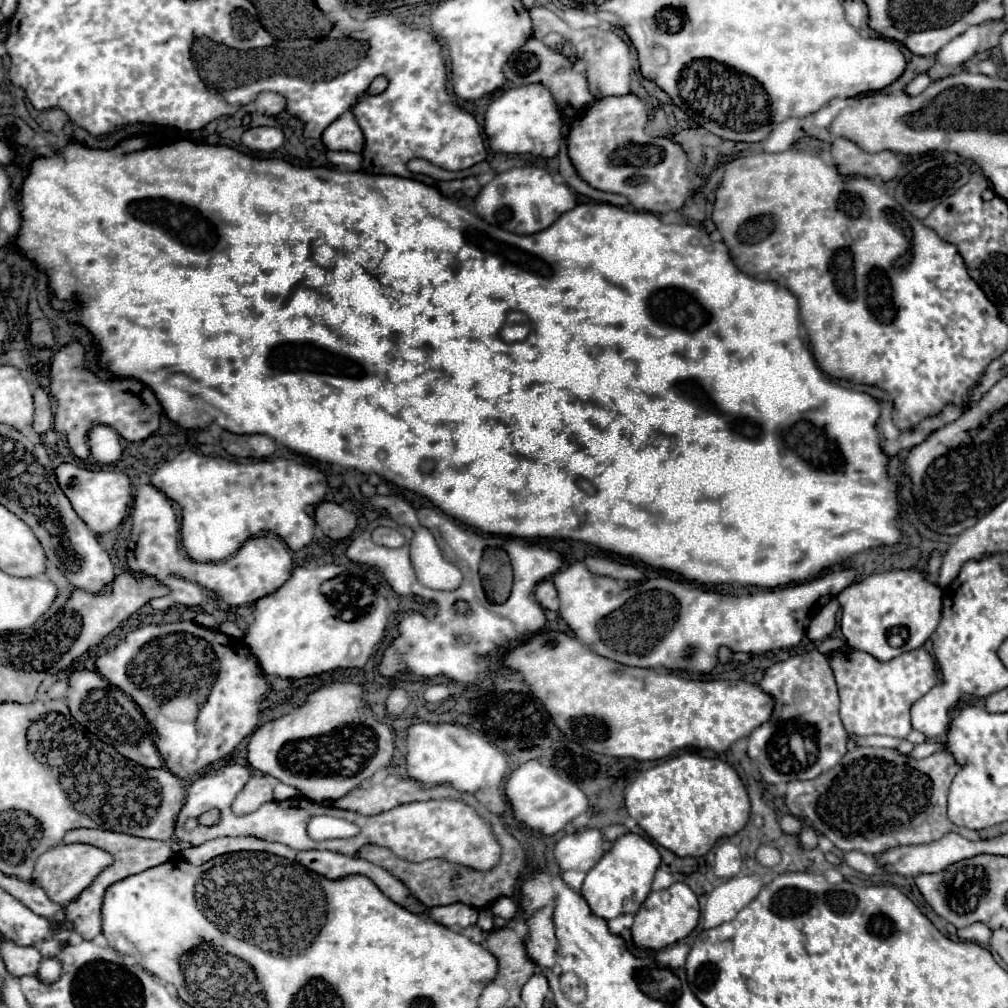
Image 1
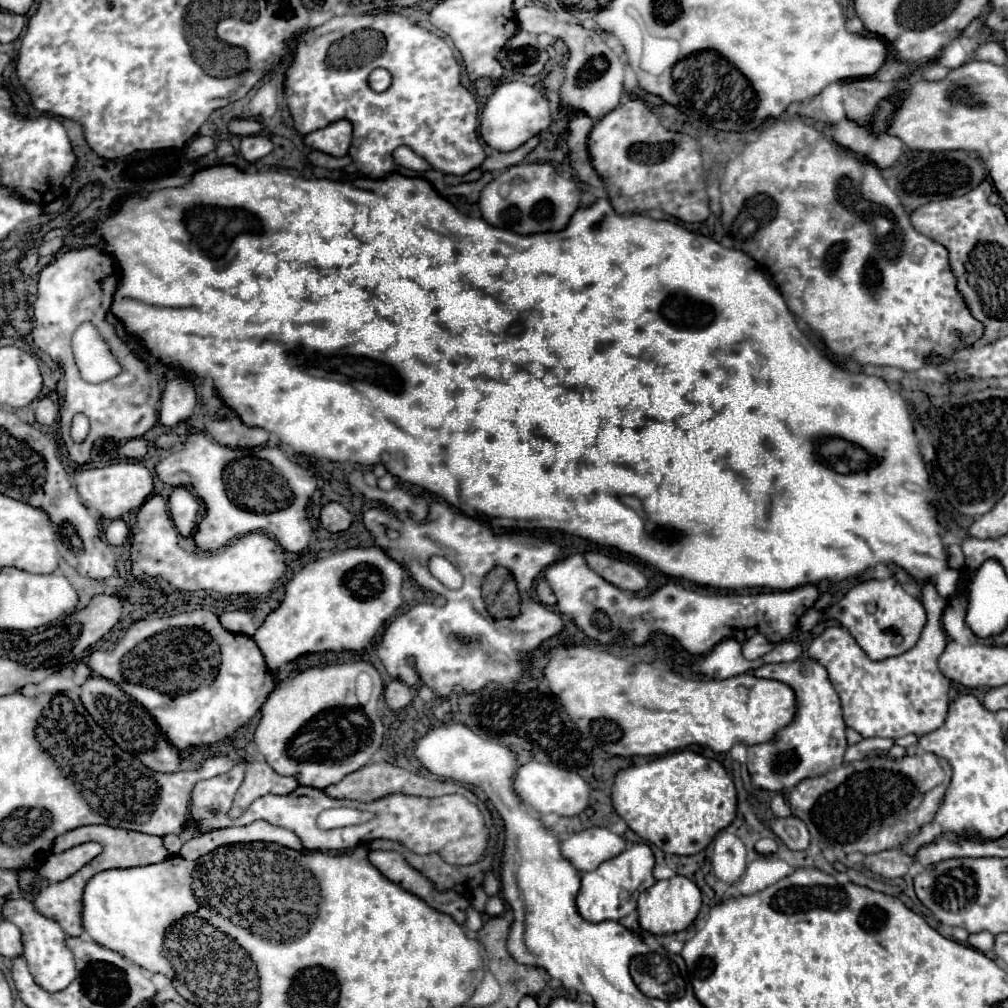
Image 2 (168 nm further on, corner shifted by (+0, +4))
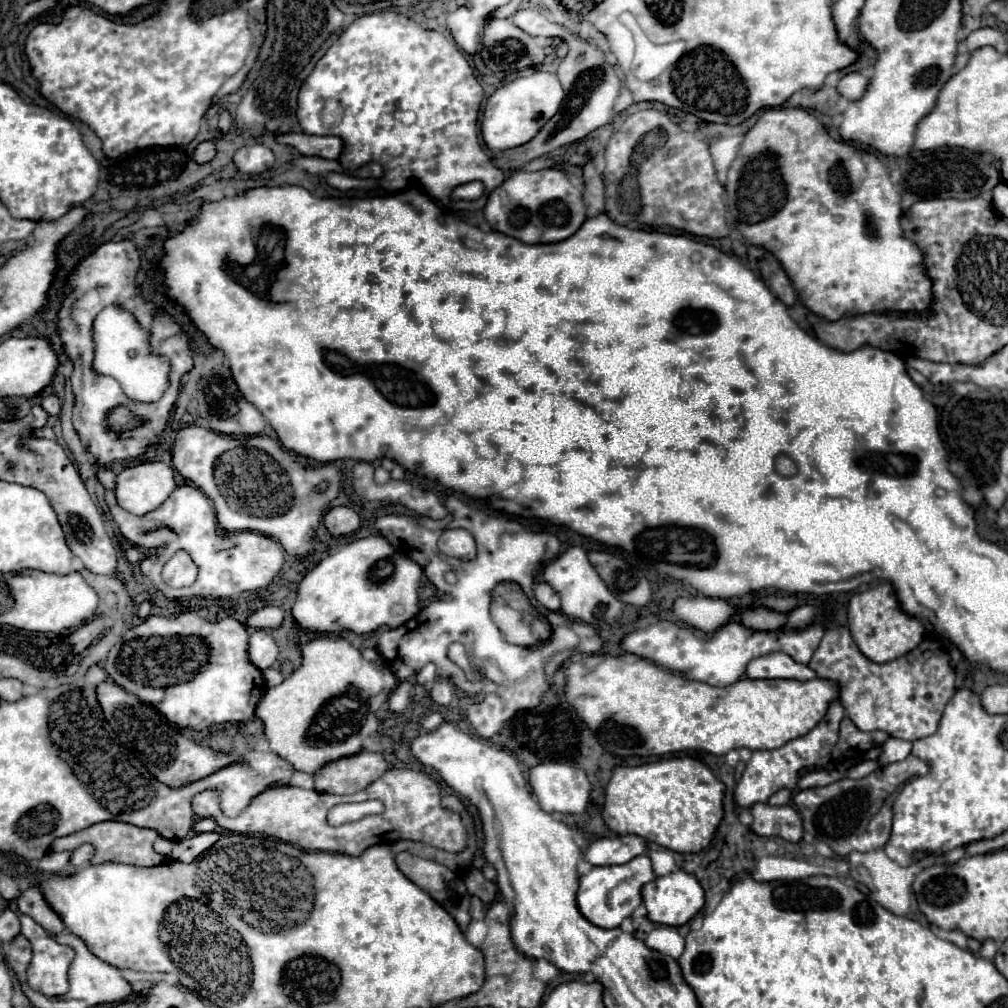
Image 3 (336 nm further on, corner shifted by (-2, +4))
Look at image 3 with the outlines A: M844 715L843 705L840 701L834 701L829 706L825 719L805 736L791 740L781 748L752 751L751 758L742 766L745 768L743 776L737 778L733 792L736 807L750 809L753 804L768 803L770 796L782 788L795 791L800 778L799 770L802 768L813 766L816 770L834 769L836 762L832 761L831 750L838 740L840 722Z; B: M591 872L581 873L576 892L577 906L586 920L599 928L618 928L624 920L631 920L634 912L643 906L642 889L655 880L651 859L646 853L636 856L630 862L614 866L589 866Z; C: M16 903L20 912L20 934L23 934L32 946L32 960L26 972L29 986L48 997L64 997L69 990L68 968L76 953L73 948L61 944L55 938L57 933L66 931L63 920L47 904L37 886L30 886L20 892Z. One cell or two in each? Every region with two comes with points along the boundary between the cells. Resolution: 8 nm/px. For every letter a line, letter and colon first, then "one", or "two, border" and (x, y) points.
A: one
B: one
C: two, border (20, 914), (24, 913), (32, 917), (48, 933), (54, 936)

